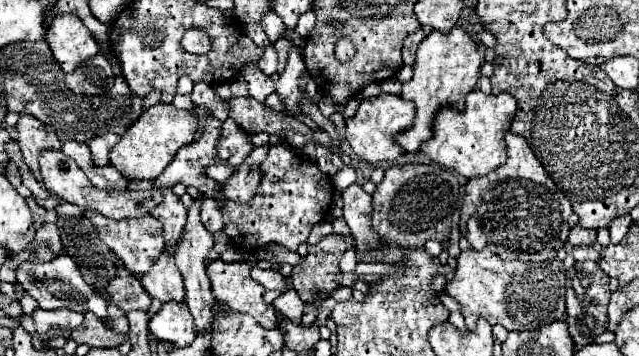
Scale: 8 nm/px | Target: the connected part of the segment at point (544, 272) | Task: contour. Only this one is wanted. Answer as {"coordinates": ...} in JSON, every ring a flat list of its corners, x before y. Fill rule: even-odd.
{"coordinates":[[487,248,485,250,481,250,481,252,477,252,477,250,467,250,467,252,461,252,459,254,459,258,457,258,457,268,455,268,455,278,447,284,447,288,445,288,445,294,447,296,451,296,453,300,457,300,459,302,459,306,461,306,461,314,463,314,463,318,465,318,465,322,467,322,467,328,469,330,473,330,475,328,475,320,479,318,479,316,483,316,491,326,495,326,495,324,501,324,501,326,505,326,507,330,517,330,517,332,521,332,521,330,539,330,541,326,547,326,547,324,551,324,551,322,555,322,555,320,563,320,563,316,565,316,565,272,561,272,561,260,547,260,547,262,521,262,521,260,501,260,497,254,493,254,493,252,489,252]]}

